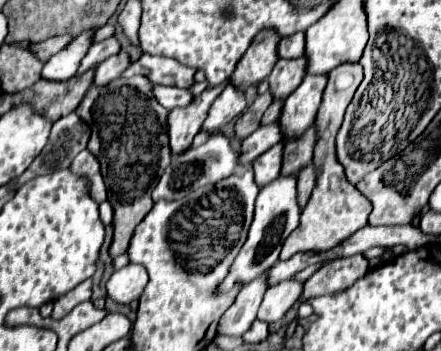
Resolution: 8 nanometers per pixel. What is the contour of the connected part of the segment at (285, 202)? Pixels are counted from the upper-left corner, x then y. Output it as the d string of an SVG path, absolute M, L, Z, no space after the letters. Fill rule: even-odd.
M288 175L288 177L278 177L274 179L272 183L260 187L260 193L256 197L256 211L254 211L254 221L250 225L250 231L248 231L248 239L240 251L240 255L236 257L228 277L224 279L222 283L222 289L228 291L236 285L236 281L242 281L242 283L250 283L252 279L256 279L262 271L270 269L276 261L278 261L278 255L280 255L280 249L282 249L282 243L284 239L298 227L298 221L300 221L300 205L298 205L298 199L296 199L296 177L294 175Z

